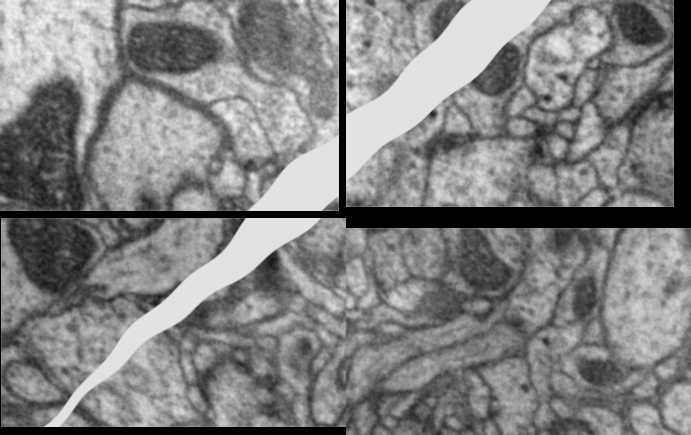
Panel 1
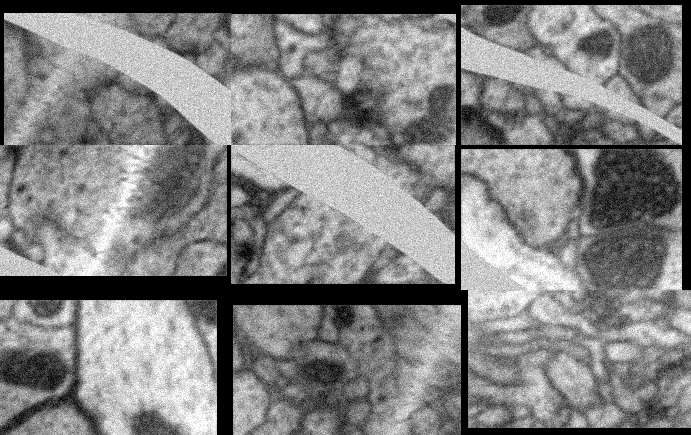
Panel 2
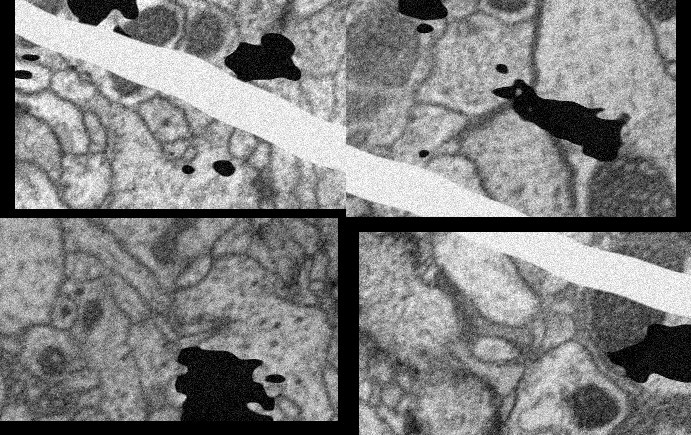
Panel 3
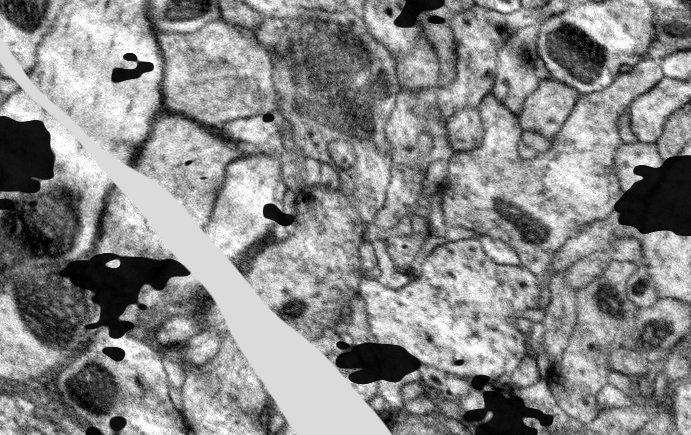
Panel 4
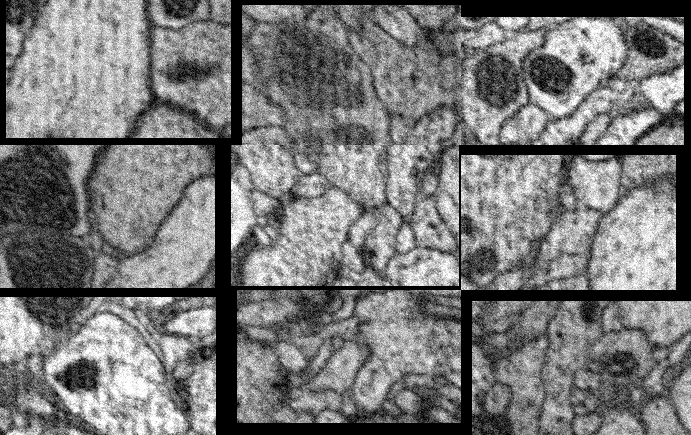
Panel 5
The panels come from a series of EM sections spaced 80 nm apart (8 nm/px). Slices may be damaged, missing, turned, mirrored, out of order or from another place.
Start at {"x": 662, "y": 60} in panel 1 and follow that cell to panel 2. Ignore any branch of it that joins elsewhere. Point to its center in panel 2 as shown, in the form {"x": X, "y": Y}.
{"x": 495, "y": 95}

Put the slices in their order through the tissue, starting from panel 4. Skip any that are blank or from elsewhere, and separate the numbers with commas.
4, 3, 5, 2, 1

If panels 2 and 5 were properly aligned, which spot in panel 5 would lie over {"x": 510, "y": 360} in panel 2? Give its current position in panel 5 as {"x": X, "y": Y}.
{"x": 409, "y": 330}

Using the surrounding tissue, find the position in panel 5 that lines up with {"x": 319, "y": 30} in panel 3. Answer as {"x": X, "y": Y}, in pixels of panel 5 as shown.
{"x": 406, "y": 68}

